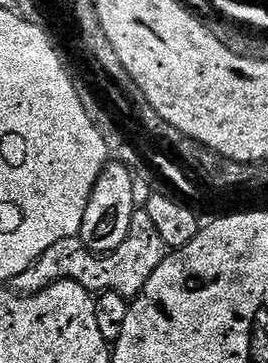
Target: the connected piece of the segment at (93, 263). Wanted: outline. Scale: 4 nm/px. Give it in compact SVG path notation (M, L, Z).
M138 209L133 214L127 241L123 241L123 245L119 245L119 249L115 249L109 255L92 253L77 255L77 251L79 252L77 239L64 239L51 245L51 249L47 249L47 253L43 253L43 257L39 257L27 269L23 269L19 280L20 294L25 297L37 295L43 289L61 283L64 279L73 279L79 285L83 285L83 289L87 289L91 293L113 292L121 295L125 300L132 301L141 294L151 273L155 273L155 269L159 269L159 265L165 260L167 254L163 237L159 237L155 225L151 222L151 217L147 217L147 213L143 209Z

